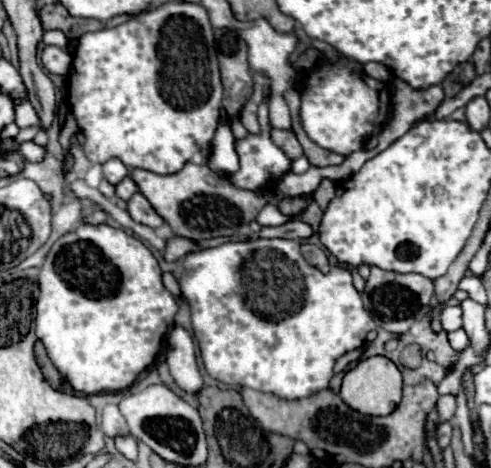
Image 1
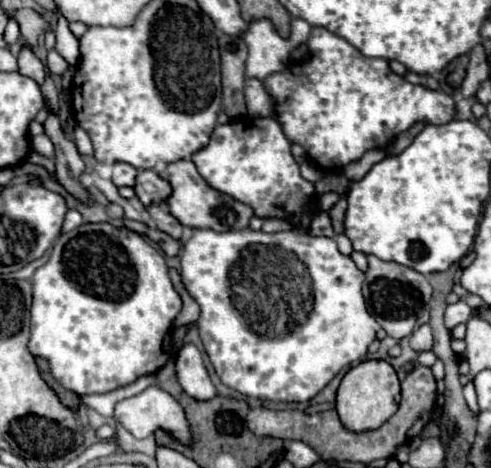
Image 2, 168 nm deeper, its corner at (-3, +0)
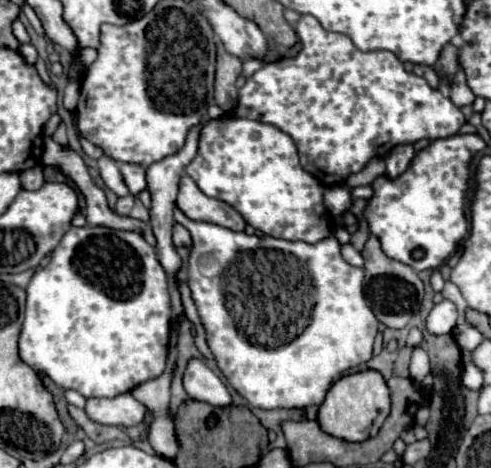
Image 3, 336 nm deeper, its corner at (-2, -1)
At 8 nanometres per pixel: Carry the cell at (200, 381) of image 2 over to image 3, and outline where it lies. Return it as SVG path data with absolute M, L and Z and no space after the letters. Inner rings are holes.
M198 358L188 362L184 372L184 390L192 400L202 400L212 406L228 406L232 402L222 380Z

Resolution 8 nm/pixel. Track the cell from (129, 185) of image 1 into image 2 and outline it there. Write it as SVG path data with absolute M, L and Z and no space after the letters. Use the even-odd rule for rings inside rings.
M147 169L137 175L135 191L145 207L149 207L153 203L163 203L171 195L169 183L165 179L161 179L155 169Z

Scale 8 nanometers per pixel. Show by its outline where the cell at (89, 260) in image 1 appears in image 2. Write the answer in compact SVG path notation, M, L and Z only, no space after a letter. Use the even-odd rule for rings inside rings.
M83 223L77 229L61 235L57 243L53 245L53 251L49 255L49 261L39 267L33 275L33 303L31 303L31 339L29 339L29 351L33 357L47 359L51 367L51 375L69 391L85 395L85 393L109 393L113 389L119 389L123 385L133 383L135 379L143 375L157 373L171 355L171 327L175 315L181 311L181 297L171 285L171 279L167 275L167 265L163 255L153 249L139 233L129 231L125 227L113 227L109 223Z

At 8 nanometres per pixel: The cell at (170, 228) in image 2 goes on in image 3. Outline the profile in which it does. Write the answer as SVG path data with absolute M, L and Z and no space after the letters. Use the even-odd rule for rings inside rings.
M174 222L174 230L172 230L172 242L174 246L190 246L190 234L184 226L180 226L178 222Z

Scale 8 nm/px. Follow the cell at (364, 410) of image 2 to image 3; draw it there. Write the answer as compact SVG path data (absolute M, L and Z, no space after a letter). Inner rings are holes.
M362 370L344 376L330 386L326 400L320 406L318 422L330 436L348 442L362 442L378 434L388 414L390 414L390 390L384 376L378 370Z

